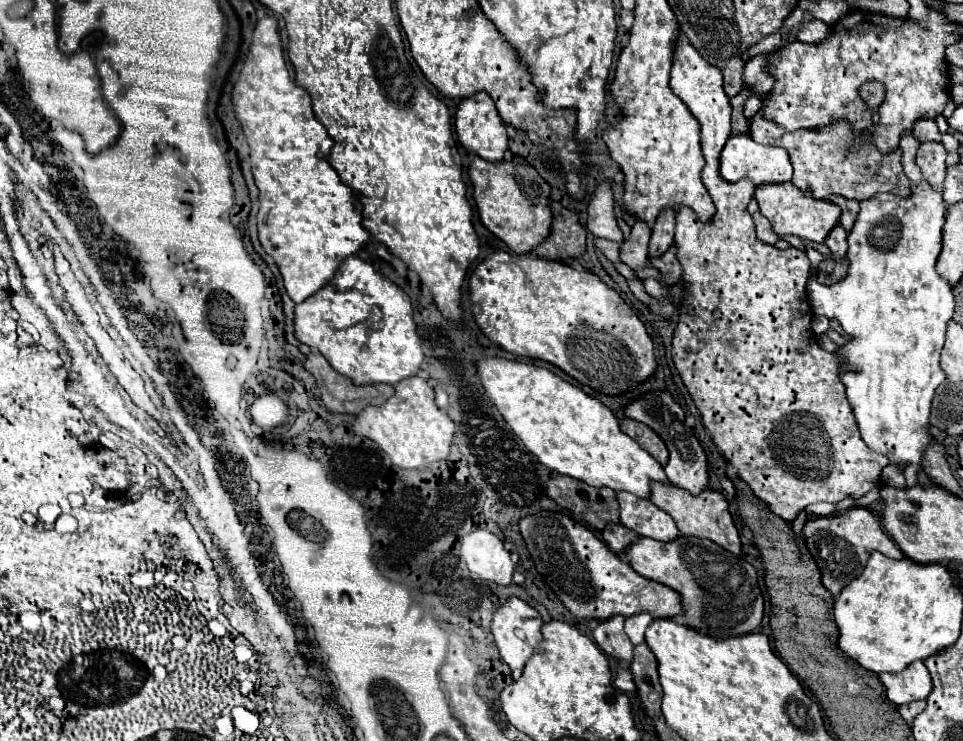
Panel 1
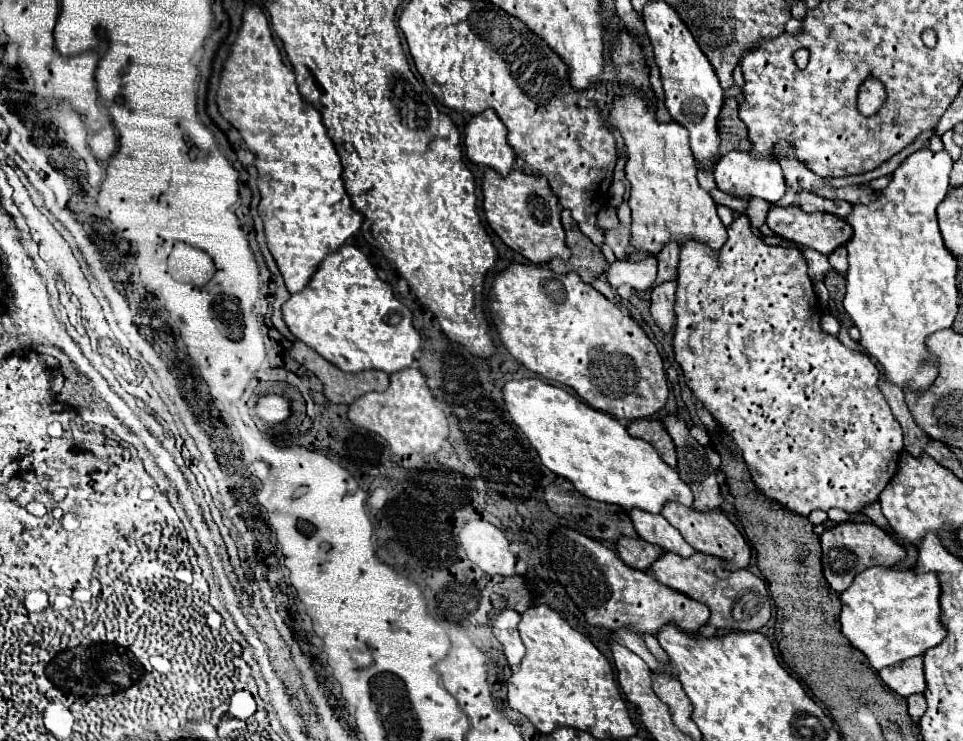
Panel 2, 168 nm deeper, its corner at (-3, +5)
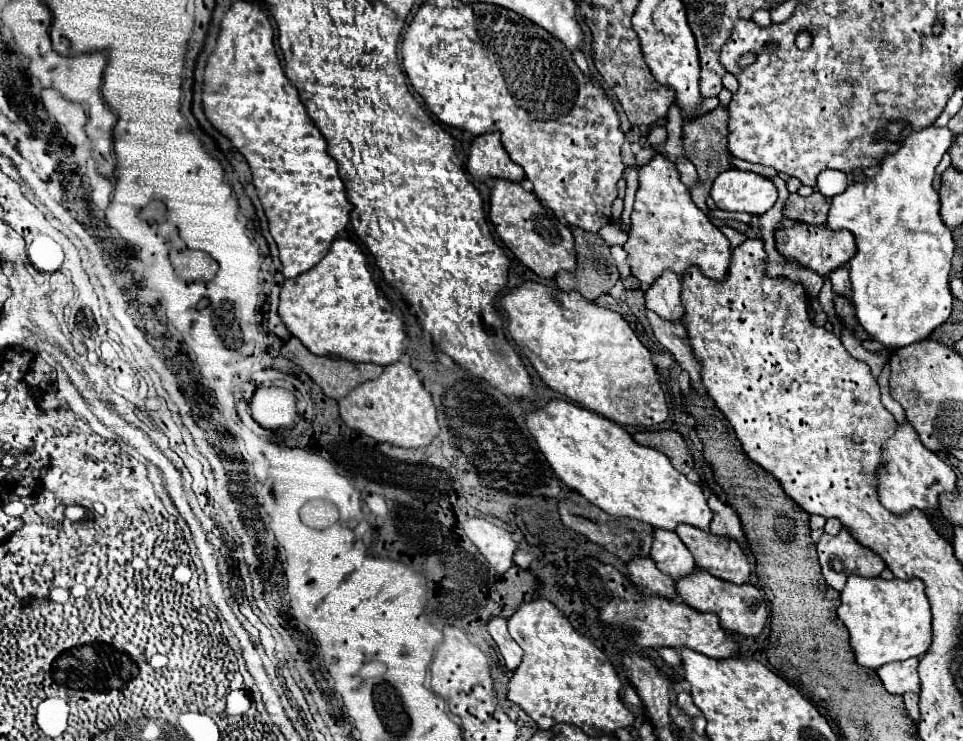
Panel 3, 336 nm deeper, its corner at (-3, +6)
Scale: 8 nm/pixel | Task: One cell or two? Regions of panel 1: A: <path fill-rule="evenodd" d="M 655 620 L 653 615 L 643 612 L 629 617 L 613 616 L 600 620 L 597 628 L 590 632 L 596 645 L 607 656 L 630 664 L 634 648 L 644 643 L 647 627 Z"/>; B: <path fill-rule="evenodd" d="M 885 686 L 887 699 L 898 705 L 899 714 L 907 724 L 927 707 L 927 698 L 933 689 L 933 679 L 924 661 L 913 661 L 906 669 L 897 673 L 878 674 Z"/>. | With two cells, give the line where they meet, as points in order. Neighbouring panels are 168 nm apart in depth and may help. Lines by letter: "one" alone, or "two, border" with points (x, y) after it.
A: two, border (625, 618), (623, 628), (635, 646)
B: two, border (925, 700), (913, 700), (898, 706)

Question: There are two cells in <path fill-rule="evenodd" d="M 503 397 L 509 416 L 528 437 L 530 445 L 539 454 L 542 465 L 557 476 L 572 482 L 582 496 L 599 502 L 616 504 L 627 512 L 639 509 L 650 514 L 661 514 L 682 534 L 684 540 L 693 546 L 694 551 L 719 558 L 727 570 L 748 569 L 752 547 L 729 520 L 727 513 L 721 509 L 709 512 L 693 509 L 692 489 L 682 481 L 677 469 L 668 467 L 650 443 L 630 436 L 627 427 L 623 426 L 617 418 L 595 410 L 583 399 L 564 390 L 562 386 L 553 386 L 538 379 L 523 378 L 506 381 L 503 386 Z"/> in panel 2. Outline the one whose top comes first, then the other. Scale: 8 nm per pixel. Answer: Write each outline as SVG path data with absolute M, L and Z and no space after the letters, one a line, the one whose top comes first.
M538 379L506 381L503 386L503 397L509 416L528 437L530 445L539 454L542 465L557 476L572 482L582 496L599 502L616 504L627 512L639 509L650 514L661 514L662 509L670 502L677 502L693 509L692 489L682 481L677 469L668 467L650 443L630 436L627 427L614 416L595 410L583 399L564 390L562 386L553 386Z
M670 502L662 509L661 516L676 528L684 540L693 546L693 550L702 552L723 561L725 568L730 571L748 569L751 561L751 545L744 539L742 533L729 520L724 510L700 512L687 508L677 502Z

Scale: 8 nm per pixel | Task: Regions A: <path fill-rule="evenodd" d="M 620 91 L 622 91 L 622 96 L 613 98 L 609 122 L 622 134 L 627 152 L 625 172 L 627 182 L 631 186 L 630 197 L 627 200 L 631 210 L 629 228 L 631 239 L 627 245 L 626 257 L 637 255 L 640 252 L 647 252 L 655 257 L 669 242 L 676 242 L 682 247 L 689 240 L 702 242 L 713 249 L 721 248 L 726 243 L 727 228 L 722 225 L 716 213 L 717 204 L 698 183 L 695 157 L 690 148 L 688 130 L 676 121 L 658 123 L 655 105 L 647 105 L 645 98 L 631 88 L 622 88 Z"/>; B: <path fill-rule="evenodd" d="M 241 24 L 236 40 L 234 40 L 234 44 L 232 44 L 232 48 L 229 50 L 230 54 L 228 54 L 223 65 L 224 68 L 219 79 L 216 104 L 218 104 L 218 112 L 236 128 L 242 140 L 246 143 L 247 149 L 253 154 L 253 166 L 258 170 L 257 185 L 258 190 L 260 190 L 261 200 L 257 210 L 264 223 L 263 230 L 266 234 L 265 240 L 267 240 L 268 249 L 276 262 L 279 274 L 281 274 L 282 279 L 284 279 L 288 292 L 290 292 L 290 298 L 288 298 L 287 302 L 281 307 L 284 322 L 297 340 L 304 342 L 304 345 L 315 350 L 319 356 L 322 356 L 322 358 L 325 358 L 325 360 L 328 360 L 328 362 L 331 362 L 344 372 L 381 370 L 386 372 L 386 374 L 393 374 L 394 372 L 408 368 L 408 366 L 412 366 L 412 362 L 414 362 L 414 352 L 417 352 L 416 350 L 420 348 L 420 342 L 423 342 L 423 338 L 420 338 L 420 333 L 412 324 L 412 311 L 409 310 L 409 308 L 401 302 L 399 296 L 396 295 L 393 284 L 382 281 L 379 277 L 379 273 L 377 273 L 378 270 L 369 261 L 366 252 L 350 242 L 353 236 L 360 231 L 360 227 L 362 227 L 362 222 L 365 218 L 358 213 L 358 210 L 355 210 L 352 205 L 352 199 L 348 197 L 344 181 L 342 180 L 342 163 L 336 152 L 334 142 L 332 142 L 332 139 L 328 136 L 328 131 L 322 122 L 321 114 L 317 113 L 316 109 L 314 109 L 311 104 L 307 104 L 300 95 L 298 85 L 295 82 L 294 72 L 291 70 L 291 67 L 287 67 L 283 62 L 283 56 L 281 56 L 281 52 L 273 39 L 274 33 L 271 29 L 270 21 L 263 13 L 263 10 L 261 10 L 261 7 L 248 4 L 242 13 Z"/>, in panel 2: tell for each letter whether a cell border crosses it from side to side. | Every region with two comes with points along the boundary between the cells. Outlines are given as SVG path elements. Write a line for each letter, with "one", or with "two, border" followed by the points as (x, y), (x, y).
A: one
B: two, border (349, 242), (345, 242), (325, 257), (316, 266), (305, 286), (290, 295)

